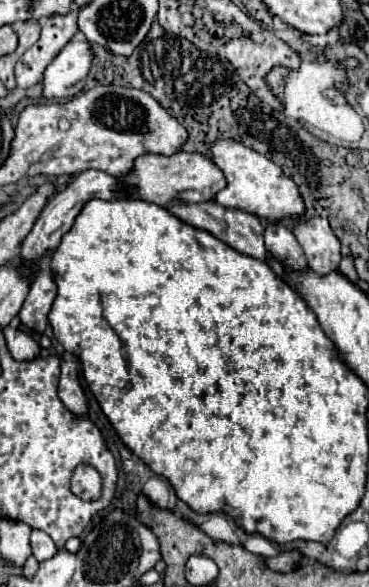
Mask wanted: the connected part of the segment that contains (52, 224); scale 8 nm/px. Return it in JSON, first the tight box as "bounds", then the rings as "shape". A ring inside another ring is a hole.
{"bounds":[22,170,116,260],"shape":[[[84,170],[80,172],[72,184],[68,184],[62,192],[54,194],[54,198],[46,204],[46,208],[42,210],[38,222],[34,224],[32,232],[26,236],[26,240],[22,242],[22,258],[26,260],[38,260],[48,248],[56,248],[62,240],[62,236],[72,228],[76,216],[82,212],[84,204],[92,198],[100,198],[100,200],[114,200],[116,196],[112,196],[112,192],[116,192],[116,178],[100,172],[100,170]]]}

